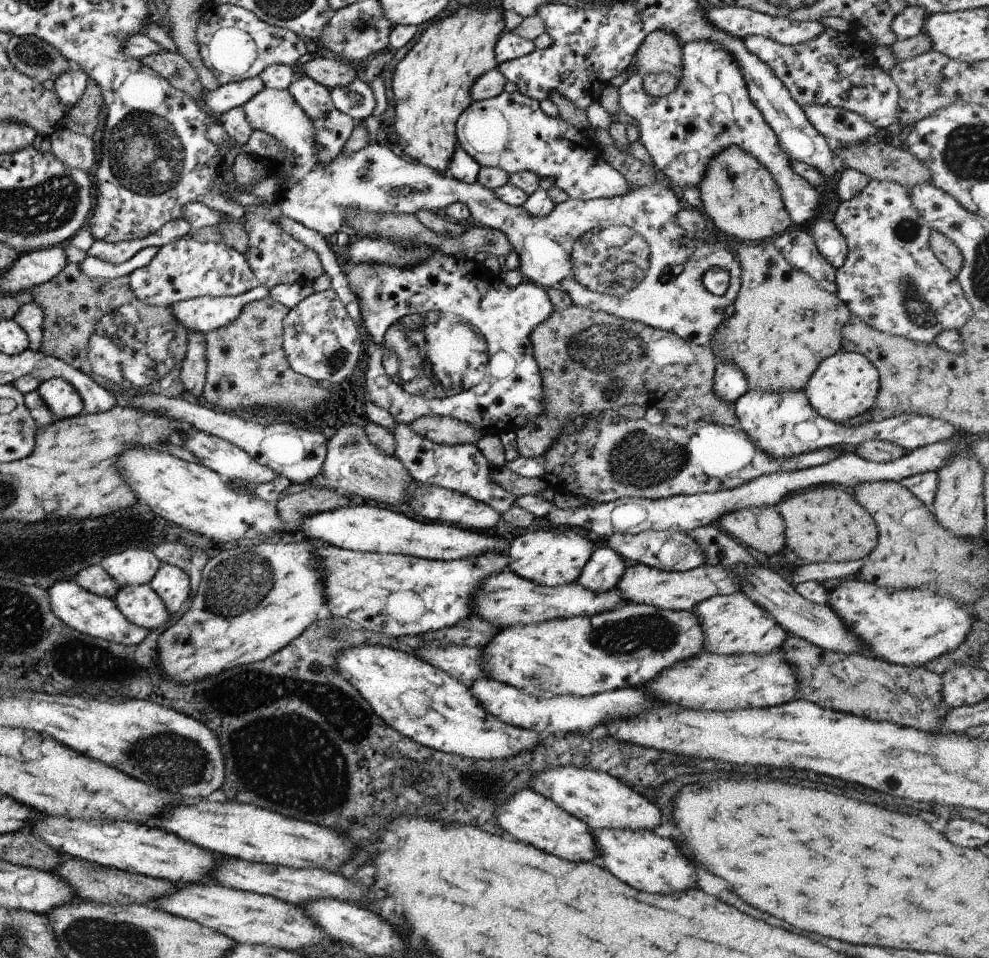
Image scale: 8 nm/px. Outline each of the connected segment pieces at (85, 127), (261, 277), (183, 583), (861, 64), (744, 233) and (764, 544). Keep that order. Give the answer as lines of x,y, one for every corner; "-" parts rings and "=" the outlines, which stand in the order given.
91,77
86,81
82,98
62,120
61,126
79,135
92,137
98,128
98,114
104,103
101,86
=
249,206
244,216
243,227
249,238
249,249
245,254
249,267
254,273
258,285
269,290
276,285
294,283
312,283
315,278
325,273
320,257
316,251
303,242
286,234
275,222
274,212
270,206
=
163,564
151,581
151,588
164,600
170,615
176,614
190,596
190,576
187,571
=
826,27
818,37
797,45
785,45
762,35
750,35
744,42
751,53
773,70
800,106
843,108
859,114
877,129
898,120
899,88
874,62
873,54
864,52
864,46
860,46
862,42
846,34
846,29
838,32
=
729,146
710,161
698,188
703,212
709,218
711,227
726,238
740,242
768,241
788,231
788,226
793,223
772,175
739,146
=
750,506
718,518
717,527
759,554
778,555
786,550
785,523
775,506

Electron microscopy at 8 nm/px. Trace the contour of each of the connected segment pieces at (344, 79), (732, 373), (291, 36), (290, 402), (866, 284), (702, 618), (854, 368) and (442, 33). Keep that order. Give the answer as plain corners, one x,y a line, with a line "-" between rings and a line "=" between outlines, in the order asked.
315,58
304,64
303,73
329,90
345,87
358,78
357,68
345,60
=
717,360
715,366
714,386
721,401
734,405
735,402
749,390
746,377
732,363
=
229,2
212,6
212,8
208,6
204,10
197,30
197,45
205,67
216,75
221,85
258,77
270,65
292,66
298,62
298,58
306,54
306,40
299,37
295,32
268,24
260,20
253,12
244,7
231,5
=
268,296
244,305
239,316
228,325
203,334
207,360
203,403
222,411
232,410
232,413
248,408
273,408
279,414
286,415
285,410
306,414
308,408
316,410
332,398
332,392
322,387
318,381
291,369
283,351
283,320
288,311
288,307
=
872,179
860,194
837,206
833,223
845,236
848,252
844,264
835,269
835,295
848,306
852,315
879,331
935,344
934,336
944,329
959,330
972,318
973,310
956,275
930,250
929,236
932,230
929,222
912,206
910,189
892,181
=
744,592
717,595
694,606
694,614
704,630
704,650
713,654
769,654
780,649
790,634
=
844,350
825,358
804,388
804,394
812,408
821,417
837,423
848,423
851,419
874,409
878,391
877,368
864,355
=
463,2
454,14
434,20
420,40
412,46
404,58
398,62
392,80
394,102
396,103
396,120
393,129
398,134
399,153
409,160
445,172
457,147
456,123
458,117
473,102
471,86
477,78
496,68
495,46
501,34
506,30
504,25
504,9
489,8
470,2

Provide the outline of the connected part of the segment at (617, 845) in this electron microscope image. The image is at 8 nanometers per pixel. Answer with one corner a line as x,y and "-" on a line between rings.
610,828
593,830
592,838
600,852
600,864
632,888
648,894
674,894
696,888
696,864
690,862
670,838
660,838
650,830

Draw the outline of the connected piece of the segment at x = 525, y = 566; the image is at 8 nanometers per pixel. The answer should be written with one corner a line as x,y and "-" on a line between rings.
534,530
517,536
508,548
509,570
541,586
556,587
577,582
584,566
590,561
598,542
579,530
564,532

